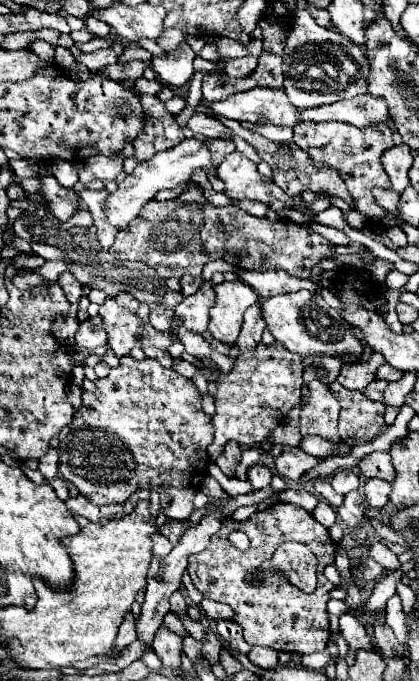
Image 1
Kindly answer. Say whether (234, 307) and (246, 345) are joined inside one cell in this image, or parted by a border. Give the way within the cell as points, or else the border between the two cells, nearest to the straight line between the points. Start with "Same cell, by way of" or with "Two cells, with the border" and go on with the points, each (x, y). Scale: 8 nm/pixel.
Two cells, with the border (235, 346), (236, 341), (238, 340), (238, 337), (241, 333), (244, 313), (248, 310), (248, 307), (251, 307), (254, 303), (259, 302)

